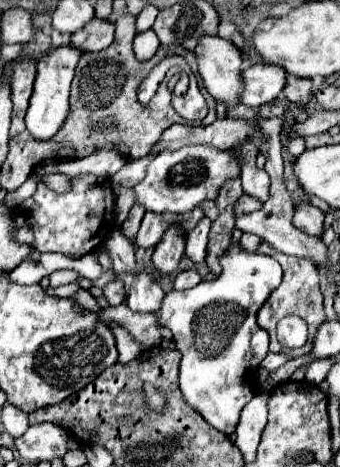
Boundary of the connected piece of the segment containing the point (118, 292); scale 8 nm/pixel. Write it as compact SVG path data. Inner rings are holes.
M115 278L113 282L109 282L103 288L103 294L105 294L105 298L107 298L107 302L111 306L117 306L117 304L123 304L125 302L125 290L123 290L123 282L119 278Z

